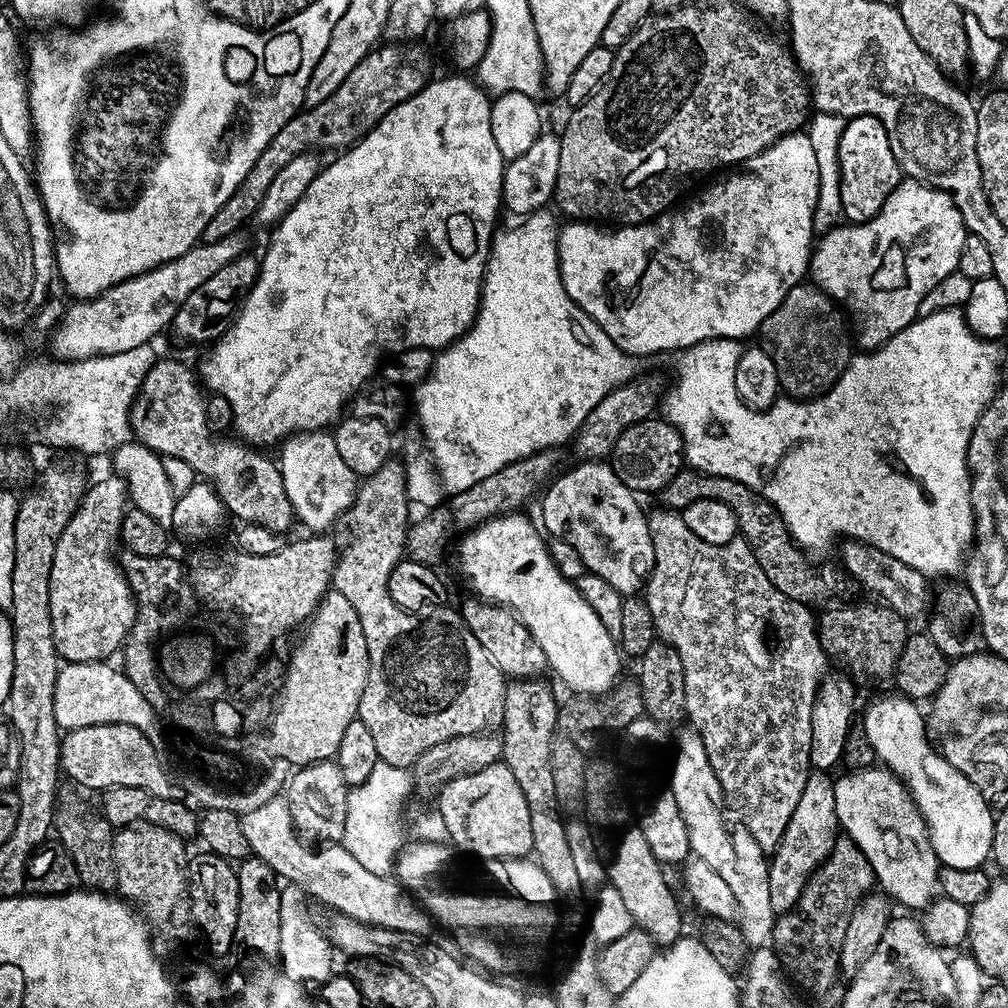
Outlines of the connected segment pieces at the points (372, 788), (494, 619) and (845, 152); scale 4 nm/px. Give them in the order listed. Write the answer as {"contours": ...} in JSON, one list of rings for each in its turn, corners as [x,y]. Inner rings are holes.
{"contours":[[[[380,761],[375,764],[373,773],[366,782],[349,789],[347,796],[346,827],[340,843],[359,863],[378,877],[389,877],[394,870],[396,849],[385,840],[392,828],[388,824],[374,824],[386,810],[396,811],[410,794],[414,792],[414,777],[408,768],[396,767]]],[[[471,598],[462,607],[464,624],[482,642],[482,650],[494,661],[505,677],[508,678],[540,678],[549,671],[546,654],[536,644],[526,630],[519,616],[511,608],[498,604],[490,604],[479,598]]],[[[853,116],[841,130],[836,140],[836,153],[840,163],[840,193],[842,194],[843,219],[861,224],[878,214],[890,198],[890,194],[900,183],[902,173],[890,150],[890,138],[886,126],[873,116]]]]}

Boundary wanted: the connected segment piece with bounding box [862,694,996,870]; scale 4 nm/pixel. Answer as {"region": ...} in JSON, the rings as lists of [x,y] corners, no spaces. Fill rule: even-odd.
{"region":[[[895,695],[878,697],[864,712],[862,727],[866,730],[866,738],[870,738],[870,746],[874,746],[876,759],[908,787],[912,801],[916,803],[926,822],[928,837],[941,865],[956,867],[958,870],[980,868],[984,864],[983,860],[989,859],[992,850],[992,835],[996,825],[993,809],[979,790],[972,785],[970,778],[966,778],[966,774],[962,774],[962,770],[950,766],[950,762],[943,754],[937,749],[935,752],[928,745],[929,725],[926,723],[925,713],[924,716],[920,713],[921,705],[910,699],[909,696]]]}

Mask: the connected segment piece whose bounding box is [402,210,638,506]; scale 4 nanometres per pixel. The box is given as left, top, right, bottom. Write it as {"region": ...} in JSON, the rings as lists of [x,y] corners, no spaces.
{"region":[[[548,210],[529,212],[513,228],[505,232],[497,231],[490,241],[488,264],[484,268],[484,287],[480,289],[480,308],[476,311],[476,321],[472,329],[454,343],[449,344],[436,357],[436,365],[432,373],[421,384],[415,385],[416,392],[416,424],[420,427],[420,436],[408,440],[404,444],[404,477],[408,487],[408,498],[413,505],[428,504],[424,506],[439,506],[447,501],[449,496],[458,494],[462,490],[470,490],[474,482],[482,482],[482,478],[490,478],[490,474],[502,470],[502,466],[510,466],[510,462],[526,458],[530,454],[542,451],[543,448],[555,448],[566,445],[575,437],[583,420],[594,406],[615,388],[629,383],[637,375],[637,357],[623,352],[615,342],[605,334],[602,326],[594,322],[594,318],[587,316],[566,294],[564,283],[560,277],[560,259],[556,253],[556,237],[558,223]]]}

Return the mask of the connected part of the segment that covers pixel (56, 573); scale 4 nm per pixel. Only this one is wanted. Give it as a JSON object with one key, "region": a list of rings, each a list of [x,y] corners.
{"region":[[[108,474],[105,480],[100,480],[96,485],[89,487],[84,493],[84,499],[80,501],[80,506],[76,513],[70,518],[70,522],[66,522],[66,530],[58,538],[58,546],[54,546],[54,562],[50,566],[50,626],[54,626],[54,646],[56,647],[56,655],[61,661],[70,663],[94,663],[96,661],[107,661],[108,656],[112,656],[121,651],[126,634],[130,630],[130,626],[136,621],[136,599],[132,596],[132,591],[128,585],[127,578],[120,571],[119,563],[111,556],[112,547],[117,547],[120,538],[120,527],[124,513],[129,507],[128,488],[124,485],[124,481],[115,474]]]}

